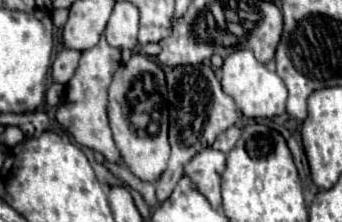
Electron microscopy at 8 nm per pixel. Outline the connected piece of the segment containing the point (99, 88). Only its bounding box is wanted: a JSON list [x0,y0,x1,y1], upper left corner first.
[56,37,123,163]

